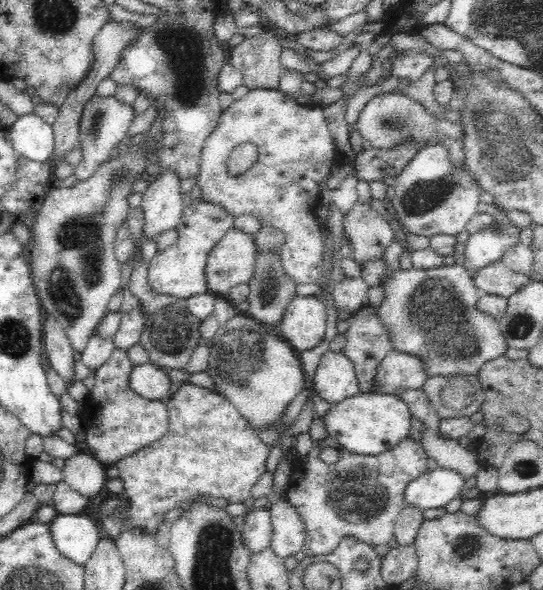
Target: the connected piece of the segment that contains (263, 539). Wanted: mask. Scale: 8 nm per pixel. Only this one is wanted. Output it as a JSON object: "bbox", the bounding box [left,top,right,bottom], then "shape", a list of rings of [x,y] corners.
{"bbox":[241,508,273,554],"shape":[[[264,508],[248,511],[241,532],[242,541],[246,543],[246,548],[250,548],[252,554],[270,546],[273,533],[270,512]]]}

